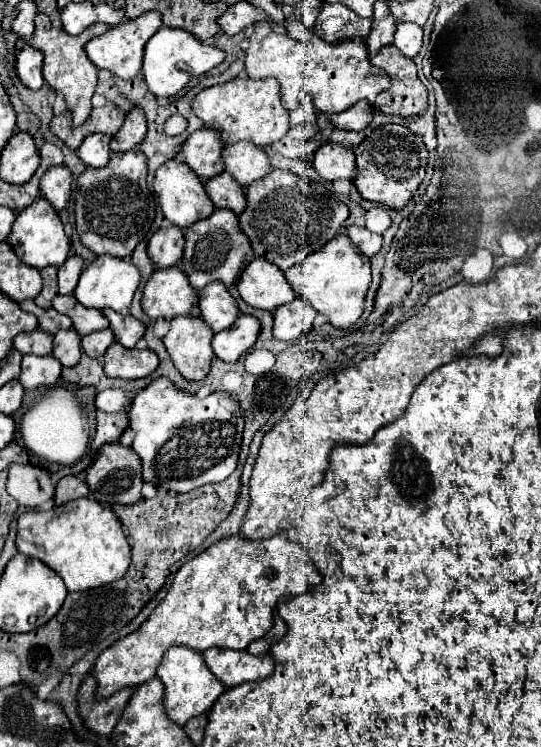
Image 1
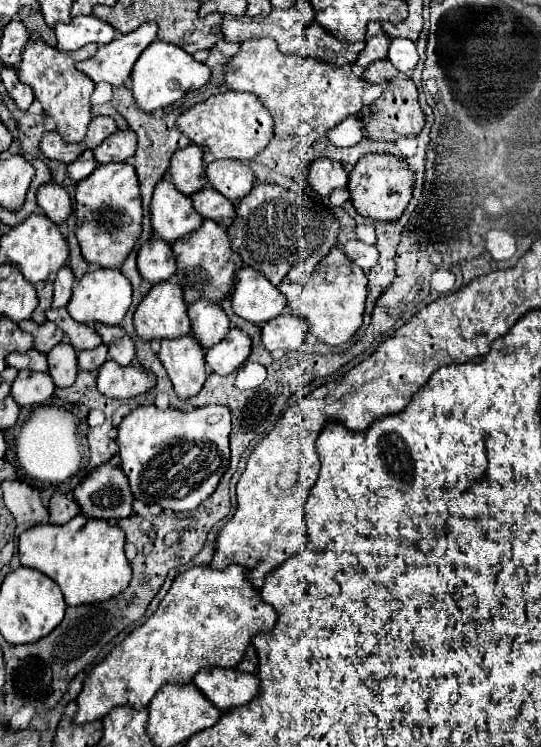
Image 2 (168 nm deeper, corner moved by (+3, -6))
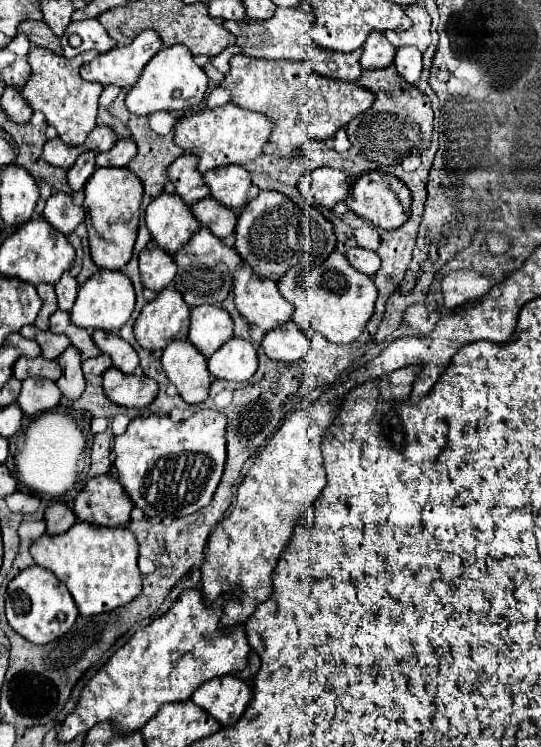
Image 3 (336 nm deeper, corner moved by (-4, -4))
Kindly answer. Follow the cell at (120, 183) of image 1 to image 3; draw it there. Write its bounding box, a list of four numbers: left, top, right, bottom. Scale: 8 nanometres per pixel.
[67,152,143,270]

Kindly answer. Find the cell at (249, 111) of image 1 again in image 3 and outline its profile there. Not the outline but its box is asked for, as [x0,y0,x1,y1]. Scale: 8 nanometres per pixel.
[175,102,273,172]

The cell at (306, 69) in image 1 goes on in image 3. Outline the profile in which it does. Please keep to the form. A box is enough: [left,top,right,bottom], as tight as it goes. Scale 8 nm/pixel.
[231,54,375,158]

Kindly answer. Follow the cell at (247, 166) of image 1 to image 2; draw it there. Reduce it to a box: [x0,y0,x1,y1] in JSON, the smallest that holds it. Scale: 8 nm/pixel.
[206,160,254,204]

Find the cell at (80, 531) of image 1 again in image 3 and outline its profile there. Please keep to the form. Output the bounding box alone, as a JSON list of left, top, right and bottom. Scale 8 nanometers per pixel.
[31,522,141,616]

